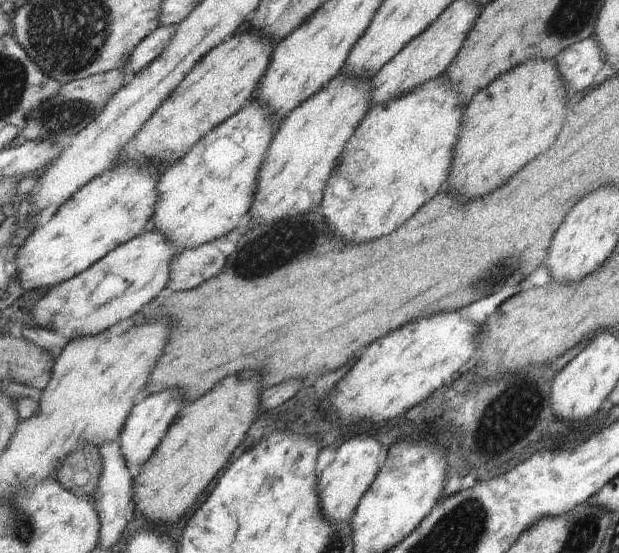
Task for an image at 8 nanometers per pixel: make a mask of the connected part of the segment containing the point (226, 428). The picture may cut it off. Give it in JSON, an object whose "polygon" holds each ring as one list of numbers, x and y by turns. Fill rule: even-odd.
{"polygon":[[245,370,221,380,209,394,187,404,153,456,133,482,133,502,144,518,154,522,179,522,199,500,217,474,229,466,237,446,253,426,261,406,263,376]]}

